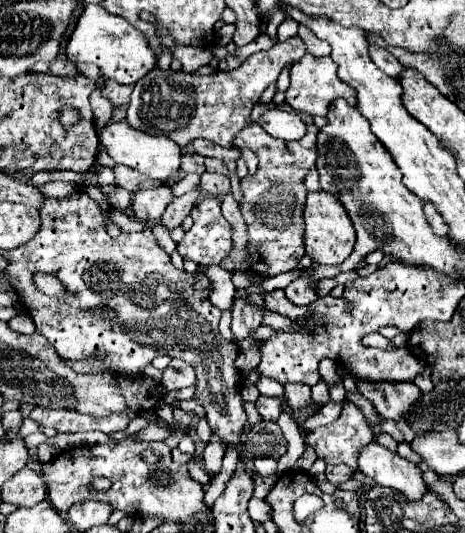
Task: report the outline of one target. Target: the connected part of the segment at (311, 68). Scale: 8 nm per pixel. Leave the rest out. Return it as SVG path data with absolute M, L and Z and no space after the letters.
M307 53L297 63L293 63L293 67L291 67L291 85L285 91L285 103L287 105L291 105L295 111L301 111L301 113L325 117L325 113L329 109L329 103L337 97L343 97L351 105L355 105L353 87L345 85L345 81L341 81L337 77L337 65L333 65L331 57L313 57L311 53Z

